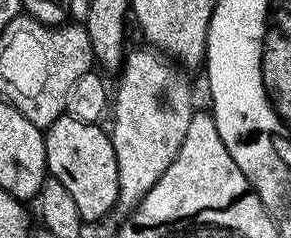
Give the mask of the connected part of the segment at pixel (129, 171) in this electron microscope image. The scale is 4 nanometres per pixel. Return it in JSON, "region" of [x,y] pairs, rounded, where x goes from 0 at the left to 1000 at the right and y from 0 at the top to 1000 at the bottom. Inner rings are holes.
{"region":[[[515,202],[505,206],[478,206],[467,223],[440,218],[433,227],[430,269],[416,294],[423,328],[409,340],[409,378],[399,391],[392,378],[388,391],[395,529],[378,529],[375,571],[402,668],[405,874],[423,887],[460,878],[478,857],[478,840],[519,798],[526,769],[540,769],[540,752],[553,752],[553,735],[567,735],[581,685],[595,685],[595,668],[636,584],[636,546],[649,534],[649,500],[663,471],[656,374],[629,345],[625,315],[581,261],[557,256],[546,244],[557,235],[543,218],[522,214]]]}

